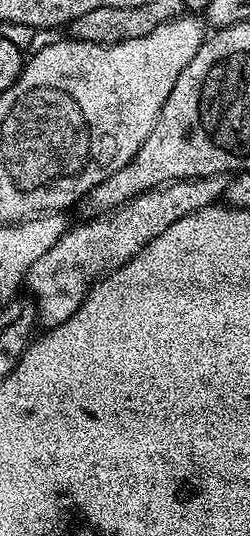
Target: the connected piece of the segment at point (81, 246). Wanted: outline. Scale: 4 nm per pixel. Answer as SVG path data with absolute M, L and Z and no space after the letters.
M218 173L212 177L189 177L186 181L169 181L126 201L118 209L95 215L84 225L72 224L66 233L29 267L25 278L30 300L35 302L40 326L65 323L81 307L91 286L100 277L129 263L157 235L169 231L177 219L185 219L205 207L216 204L226 194L228 178Z

